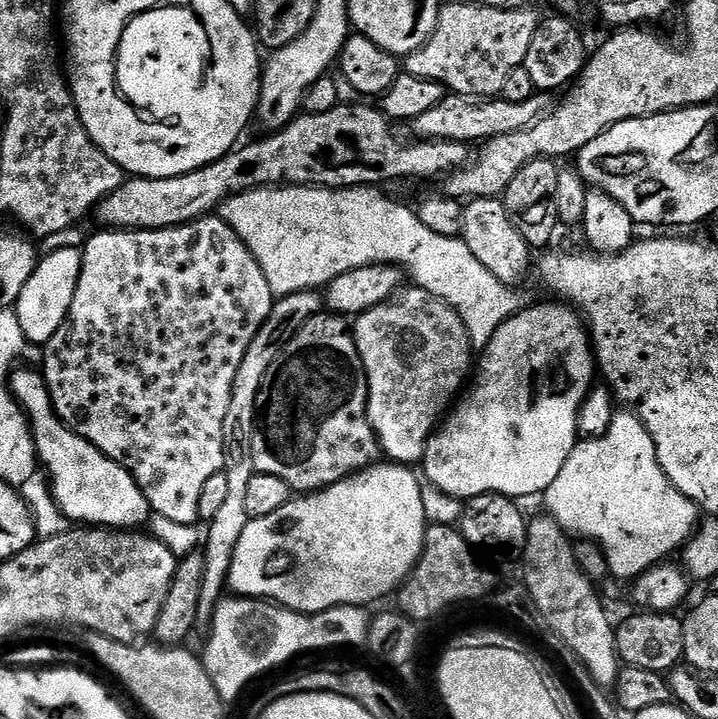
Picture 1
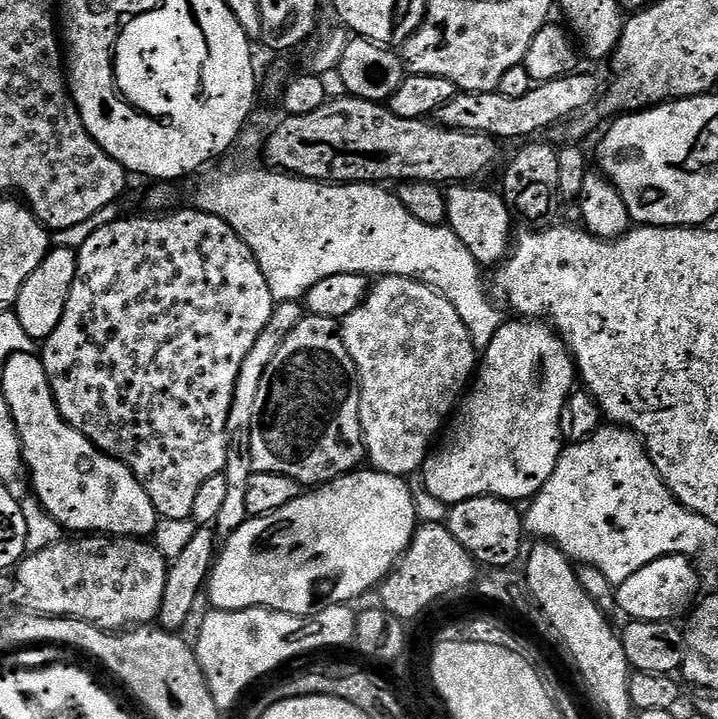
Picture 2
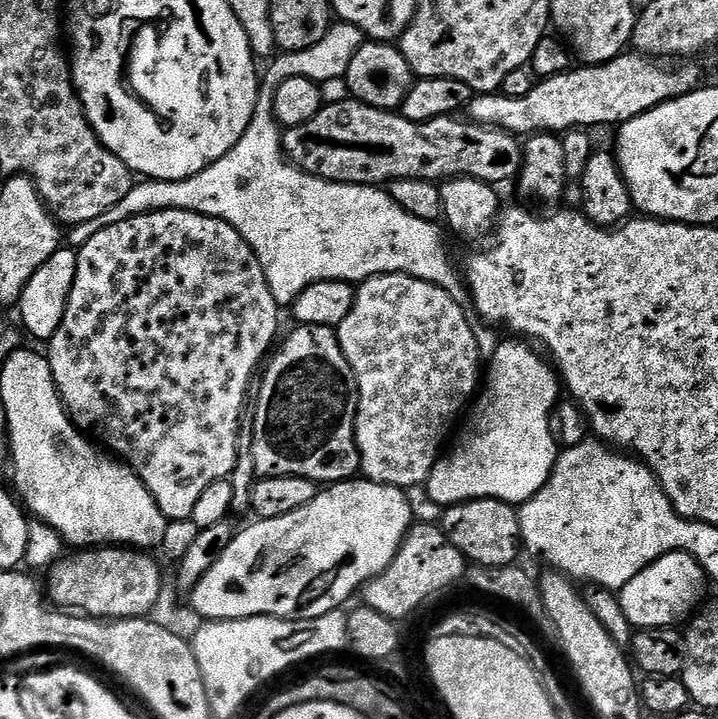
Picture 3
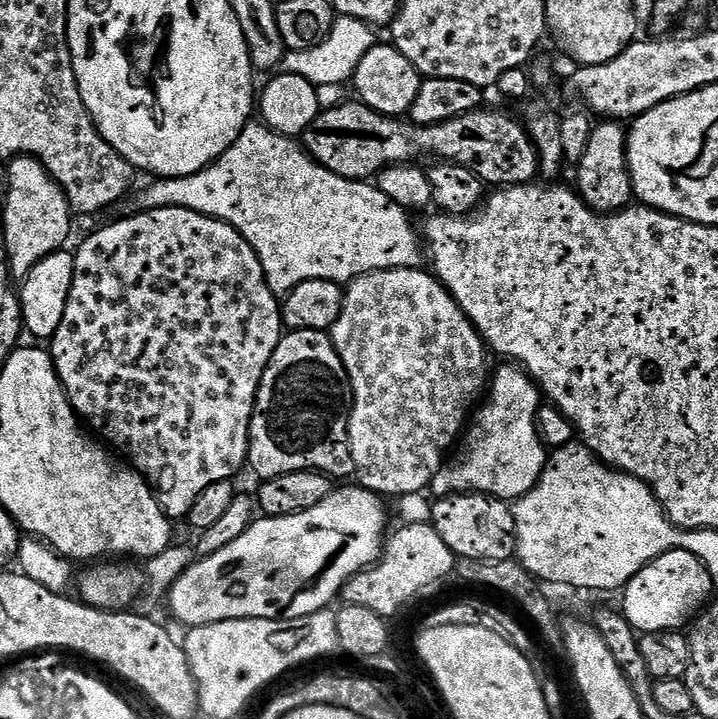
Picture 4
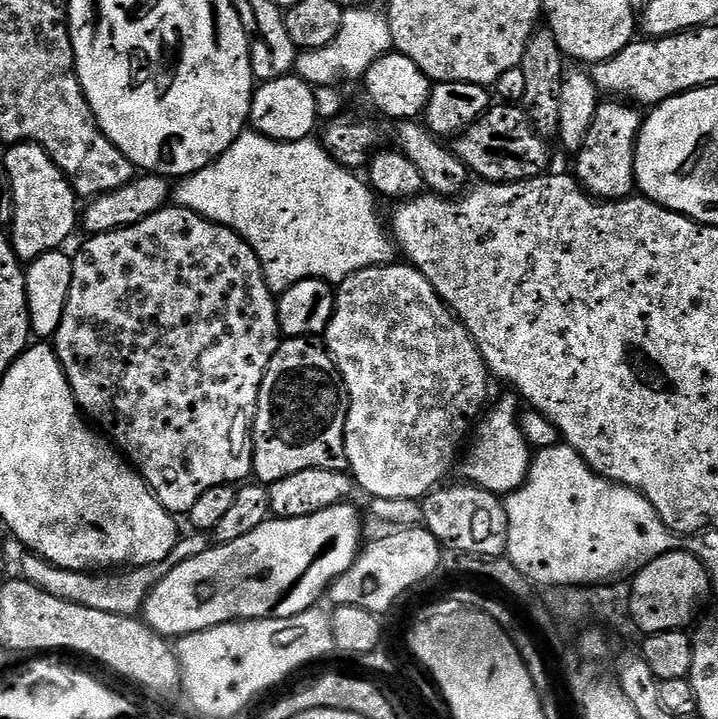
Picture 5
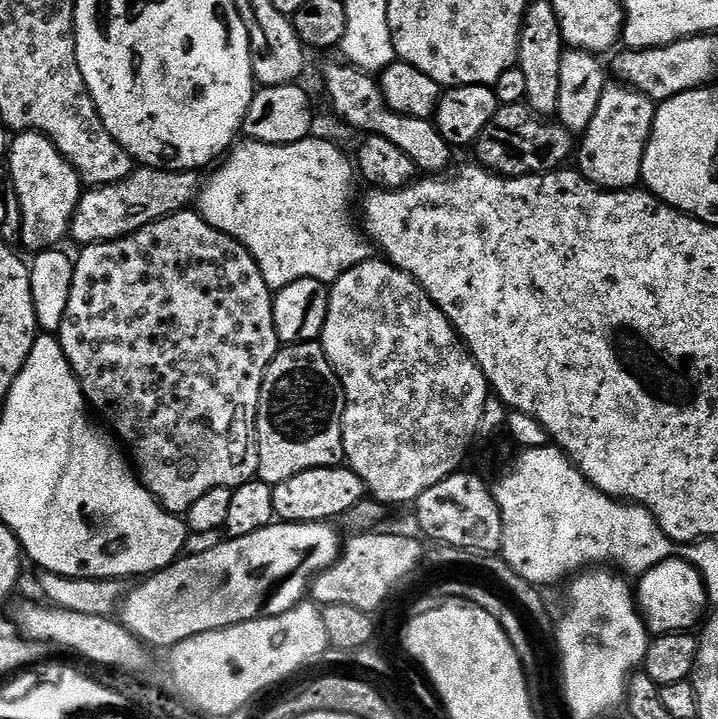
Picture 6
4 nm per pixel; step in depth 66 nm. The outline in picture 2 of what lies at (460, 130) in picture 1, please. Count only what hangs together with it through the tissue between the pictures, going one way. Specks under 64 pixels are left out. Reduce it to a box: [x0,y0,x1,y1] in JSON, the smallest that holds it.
[438,74,600,141]

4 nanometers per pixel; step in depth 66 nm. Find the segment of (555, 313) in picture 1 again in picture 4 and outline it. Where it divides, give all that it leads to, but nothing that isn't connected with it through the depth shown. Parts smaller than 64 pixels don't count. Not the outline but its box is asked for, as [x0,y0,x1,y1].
[430,363,550,502]

